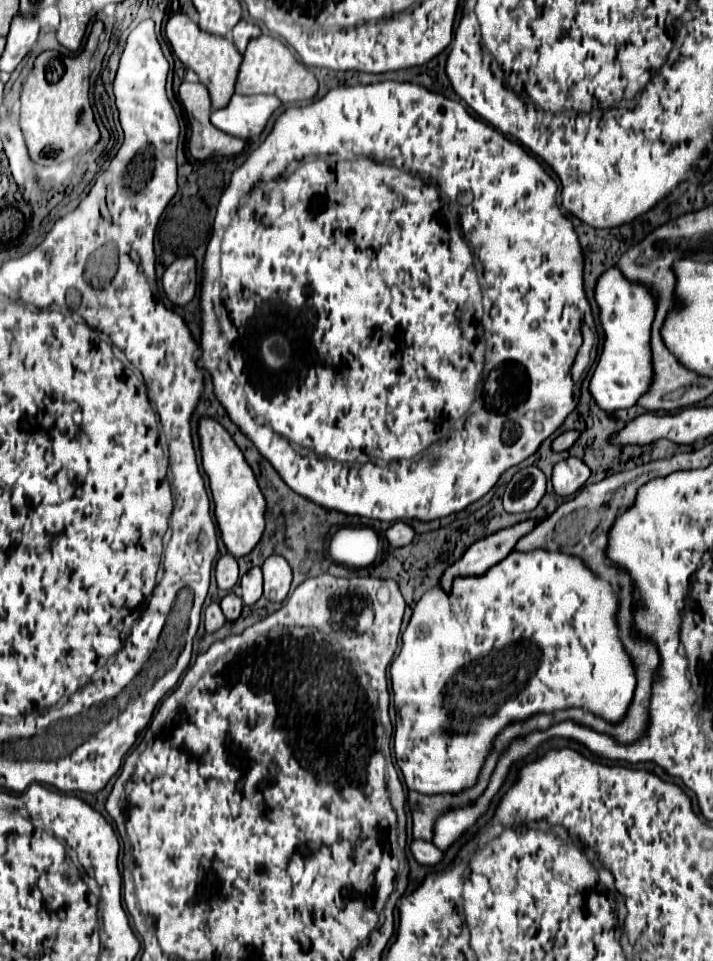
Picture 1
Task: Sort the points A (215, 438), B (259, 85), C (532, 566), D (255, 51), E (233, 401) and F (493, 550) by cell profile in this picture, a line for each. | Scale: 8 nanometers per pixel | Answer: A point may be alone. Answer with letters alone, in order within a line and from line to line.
A
B D
C
E
F

